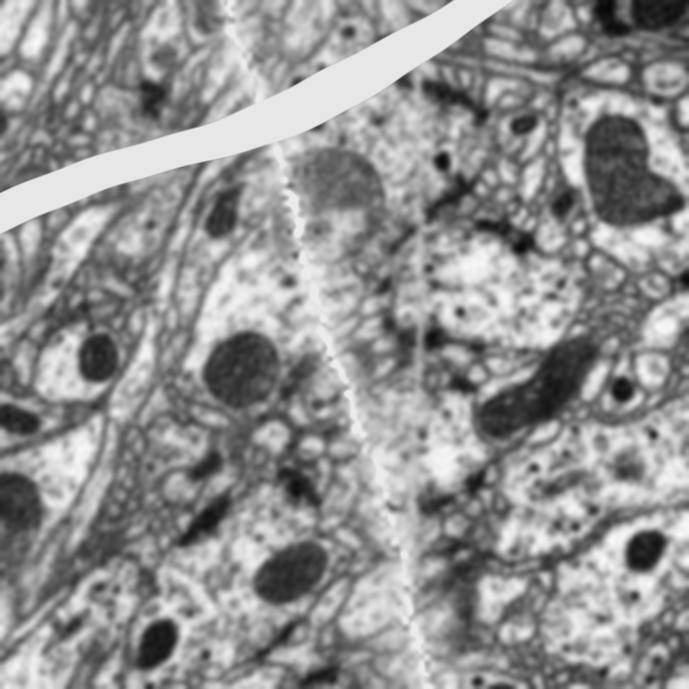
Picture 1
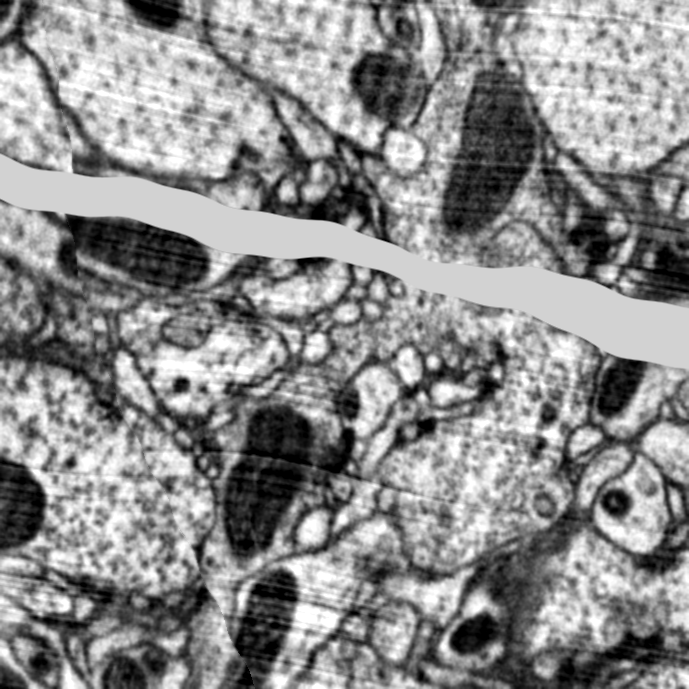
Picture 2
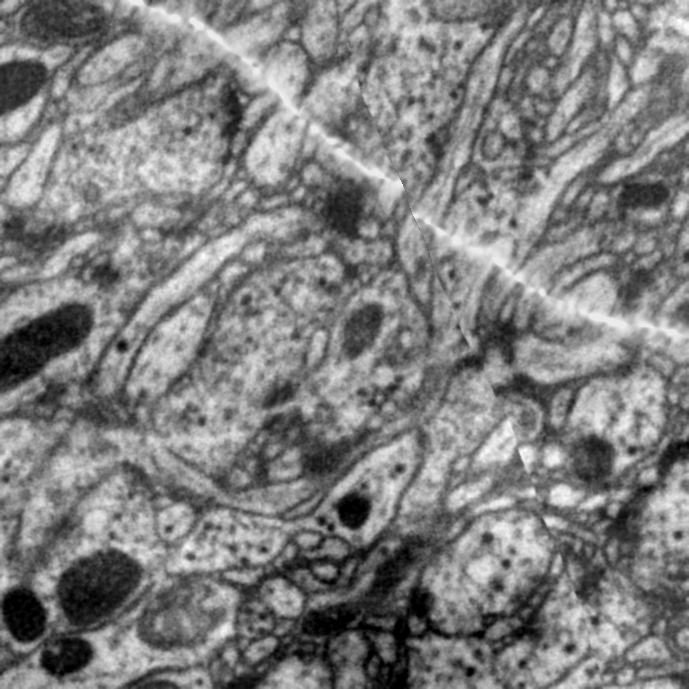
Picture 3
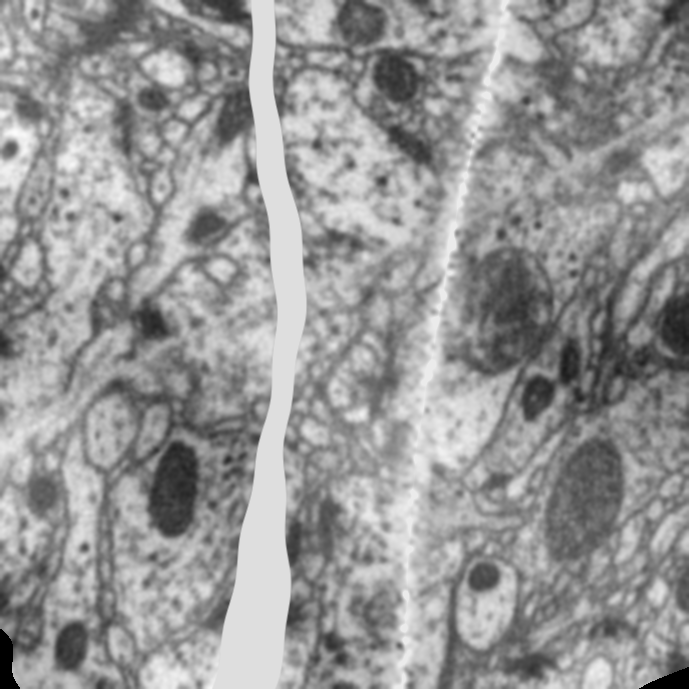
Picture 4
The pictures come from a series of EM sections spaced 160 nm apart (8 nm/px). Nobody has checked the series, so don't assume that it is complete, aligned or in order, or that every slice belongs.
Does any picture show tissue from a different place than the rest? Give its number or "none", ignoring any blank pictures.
2

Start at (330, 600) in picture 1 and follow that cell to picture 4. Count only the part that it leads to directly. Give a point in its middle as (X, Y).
(156, 418)

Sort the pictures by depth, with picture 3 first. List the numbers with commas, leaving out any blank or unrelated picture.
3, 4, 1

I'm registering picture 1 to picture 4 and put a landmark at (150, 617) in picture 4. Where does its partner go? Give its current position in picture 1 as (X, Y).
(180, 644)

